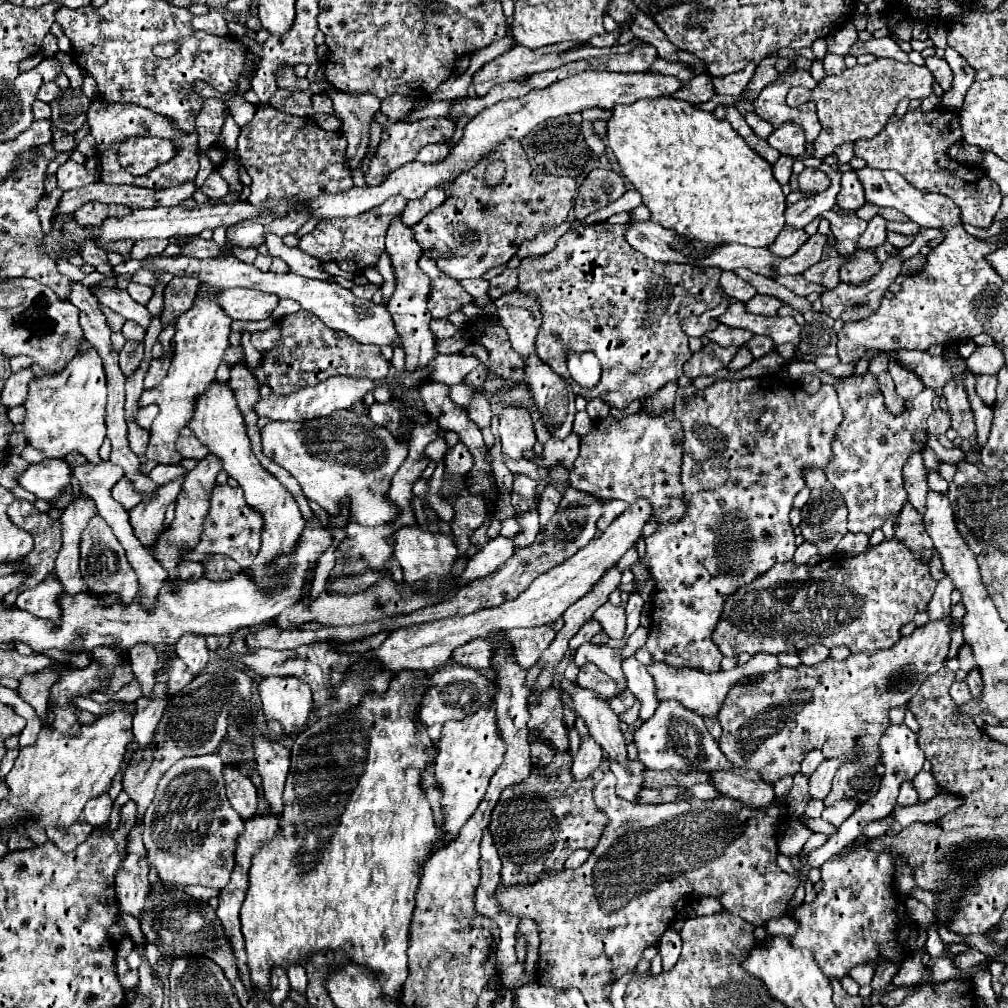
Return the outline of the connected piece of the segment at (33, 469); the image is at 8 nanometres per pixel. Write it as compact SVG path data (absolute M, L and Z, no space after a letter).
M47 459L37 465L29 465L27 471L19 477L19 485L35 493L39 499L51 501L65 491L65 487L71 483L71 477L73 467L65 459Z

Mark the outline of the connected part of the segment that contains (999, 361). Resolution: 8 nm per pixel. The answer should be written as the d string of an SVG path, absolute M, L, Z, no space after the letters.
M997 345L993 347L975 347L967 361L967 367L973 375L997 375L1005 363L1005 357Z

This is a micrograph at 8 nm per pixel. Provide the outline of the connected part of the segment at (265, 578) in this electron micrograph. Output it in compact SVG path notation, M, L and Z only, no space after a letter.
M213 381L209 387L207 387L207 393L203 393L203 397L199 397L199 401L195 401L195 413L187 425L193 435L209 449L211 455L219 457L223 469L229 473L229 477L233 477L241 489L245 491L245 499L247 503L261 511L263 513L263 519L265 519L265 525L263 525L263 543L261 543L261 549L251 565L253 573L255 573L255 581L259 585L259 589L275 589L279 587L281 583L271 577L271 573L265 571L265 565L271 563L275 557L283 555L283 553L291 553L297 545L297 539L299 539L299 533L305 525L305 519L297 507L297 501L293 499L293 495L287 491L285 485L281 485L281 481L271 475L261 463L259 459L255 457L255 453L251 451L251 443L249 443L249 437L245 433L245 421L243 421L243 415L237 407L237 401L235 401L235 395L229 387L229 383L219 383L219 381Z

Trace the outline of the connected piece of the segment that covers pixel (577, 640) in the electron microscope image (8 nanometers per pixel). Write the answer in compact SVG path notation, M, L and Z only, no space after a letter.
M590 620L585 623L579 633L569 641L569 649L575 651L583 643L590 641L594 635L596 635L602 629L598 621Z

